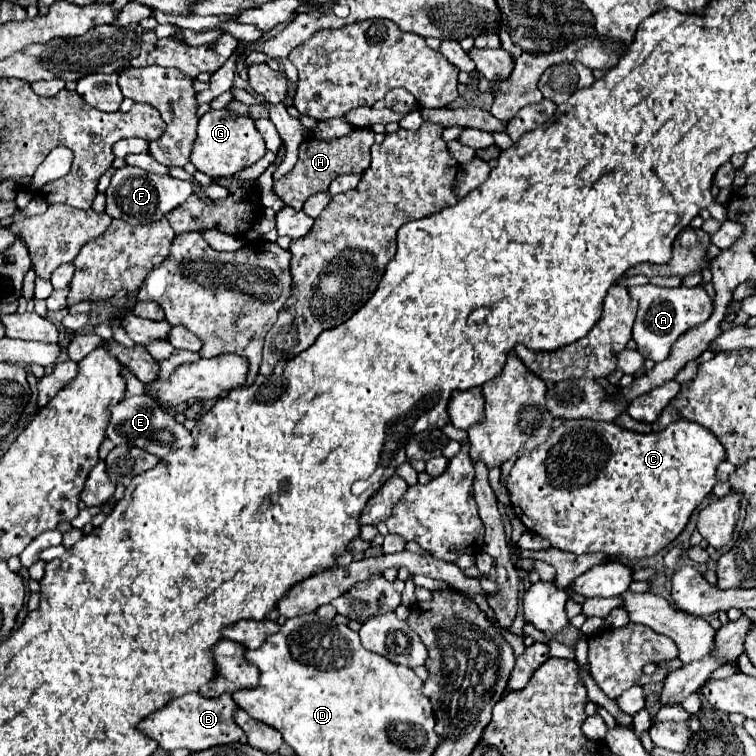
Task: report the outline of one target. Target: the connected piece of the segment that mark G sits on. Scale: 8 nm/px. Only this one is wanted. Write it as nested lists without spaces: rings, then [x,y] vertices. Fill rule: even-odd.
[[[226,109],[220,111],[208,111],[198,121],[198,139],[192,149],[190,161],[194,167],[202,173],[206,173],[210,179],[218,177],[230,177],[256,161],[260,161],[266,155],[264,139],[260,139],[260,133],[254,127],[254,121],[250,117],[232,115]]]

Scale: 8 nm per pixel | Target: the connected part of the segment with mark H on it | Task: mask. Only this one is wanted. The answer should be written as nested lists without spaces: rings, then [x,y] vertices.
[[[356,129],[350,135],[334,141],[318,141],[306,137],[306,141],[300,145],[300,155],[298,163],[294,169],[284,175],[282,179],[274,181],[274,191],[276,195],[292,209],[300,211],[302,205],[306,203],[308,197],[314,193],[322,193],[328,189],[328,185],[344,173],[362,173],[370,165],[370,147],[374,143],[374,133],[372,129]]]

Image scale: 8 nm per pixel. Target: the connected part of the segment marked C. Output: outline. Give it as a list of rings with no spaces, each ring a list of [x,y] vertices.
[[[566,421],[564,425],[560,425],[558,429],[552,431],[552,435],[548,437],[548,441],[544,445],[540,445],[536,451],[530,451],[528,455],[520,457],[508,477],[508,491],[510,491],[510,501],[514,507],[516,517],[524,523],[524,527],[544,539],[548,539],[554,547],[570,551],[574,555],[582,555],[582,553],[606,553],[606,555],[616,555],[616,557],[628,557],[628,559],[644,559],[644,557],[654,557],[658,555],[666,545],[670,545],[686,527],[692,511],[704,501],[704,497],[712,491],[714,483],[716,483],[716,467],[726,459],[726,451],[722,447],[722,443],[702,425],[696,425],[692,421],[676,421],[670,423],[664,431],[658,433],[634,433],[628,429],[618,427],[616,423],[608,423],[608,421]]]

